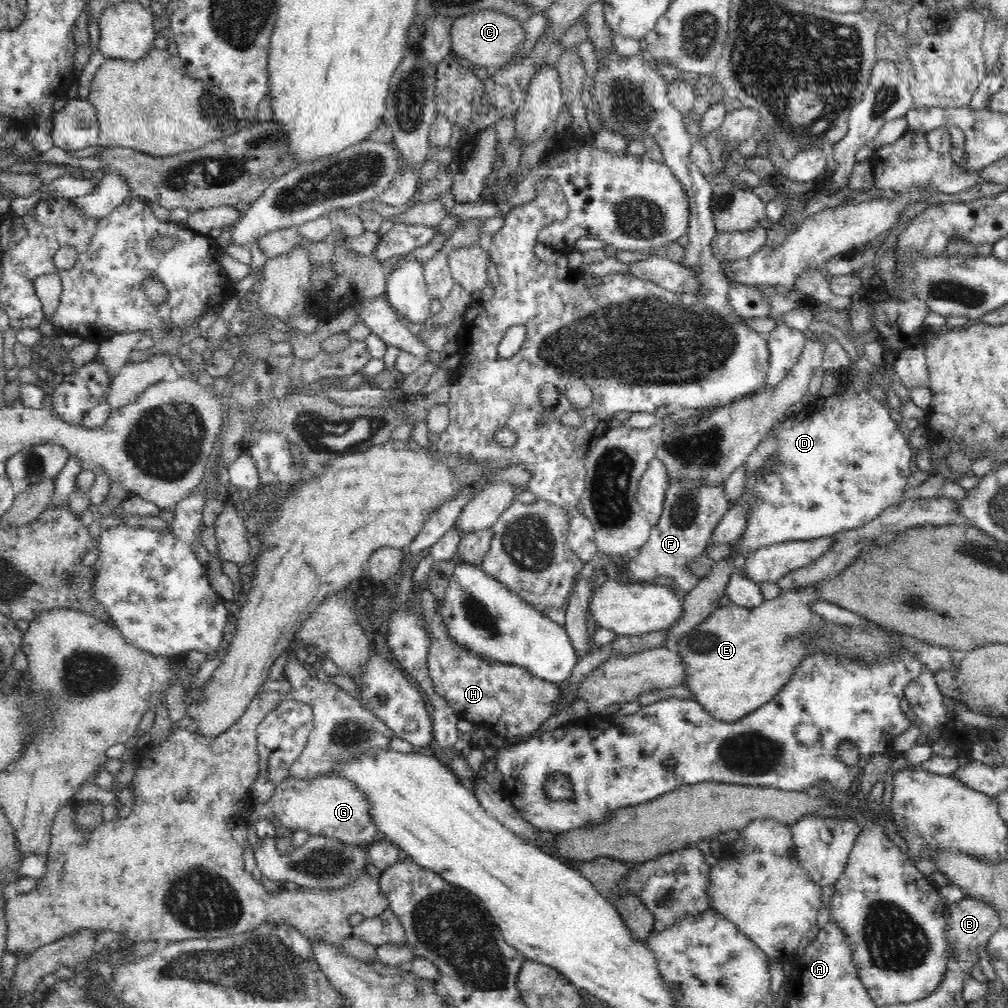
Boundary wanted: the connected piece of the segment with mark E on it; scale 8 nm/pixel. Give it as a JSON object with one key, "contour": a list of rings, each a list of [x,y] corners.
{"contour":[[[808,586],[784,591],[757,607],[744,608],[731,603],[728,607],[716,609],[712,616],[700,623],[673,647],[687,666],[684,687],[692,691],[696,701],[709,714],[723,722],[740,720],[740,717],[769,704],[782,692],[784,684],[791,680],[801,660],[808,655],[816,654],[816,644],[819,644],[820,640],[828,640],[828,636],[834,636],[836,632],[852,630],[852,626],[829,622],[818,614],[813,609],[813,604],[820,600],[819,591],[816,591],[815,587]]]}

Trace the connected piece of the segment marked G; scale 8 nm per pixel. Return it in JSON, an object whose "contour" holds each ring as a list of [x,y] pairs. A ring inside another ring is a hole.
{"contour":[[[336,771],[308,780],[289,776],[276,785],[273,797],[269,801],[254,805],[245,819],[256,824],[260,819],[270,819],[273,816],[280,820],[288,834],[297,828],[303,828],[309,835],[324,834],[348,844],[369,846],[374,843],[377,832],[367,796],[355,786],[355,782],[341,778],[336,775]]]}

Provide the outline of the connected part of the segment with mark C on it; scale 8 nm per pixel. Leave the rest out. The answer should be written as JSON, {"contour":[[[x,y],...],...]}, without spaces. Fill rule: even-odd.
{"contour":[[[482,10],[454,19],[450,35],[452,50],[470,63],[499,69],[515,60],[526,40],[525,21],[499,11]]]}

